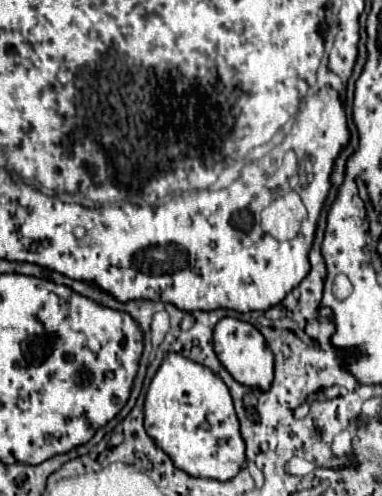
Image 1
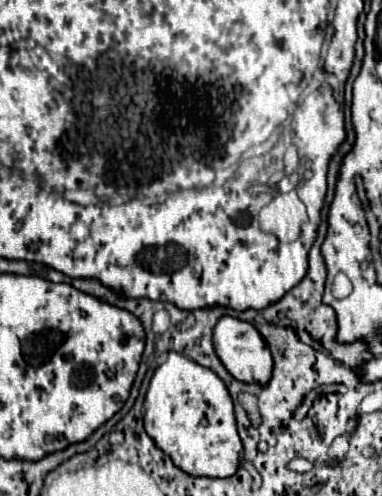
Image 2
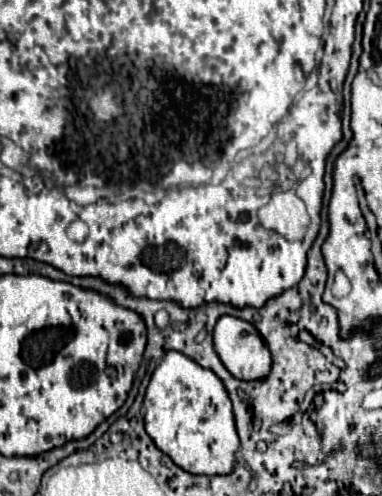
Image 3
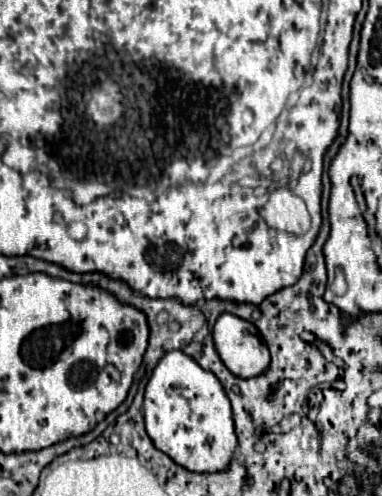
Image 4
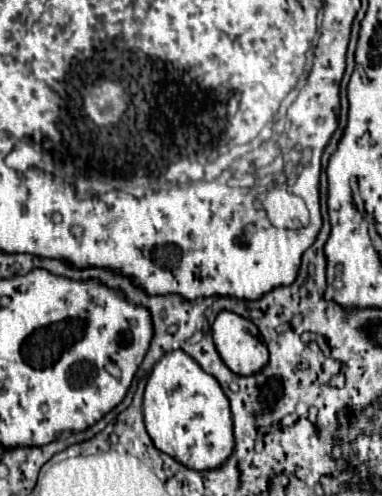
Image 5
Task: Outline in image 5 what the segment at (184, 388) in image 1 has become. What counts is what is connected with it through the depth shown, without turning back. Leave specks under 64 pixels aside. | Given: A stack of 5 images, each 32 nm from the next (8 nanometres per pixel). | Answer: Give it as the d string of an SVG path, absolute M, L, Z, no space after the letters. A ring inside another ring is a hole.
M184 350L166 352L160 362L152 368L144 390L144 424L154 442L154 446L180 464L190 466L194 470L212 470L224 464L224 460L232 454L234 434L232 434L232 414L226 394L222 392L218 380L212 374L206 374Z

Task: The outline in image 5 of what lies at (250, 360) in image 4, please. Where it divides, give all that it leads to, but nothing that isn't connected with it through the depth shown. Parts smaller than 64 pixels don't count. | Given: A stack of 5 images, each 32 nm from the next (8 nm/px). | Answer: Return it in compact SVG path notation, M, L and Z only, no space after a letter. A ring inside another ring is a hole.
M220 312L212 324L212 336L224 364L240 376L250 376L268 362L268 348L256 324L244 316Z

